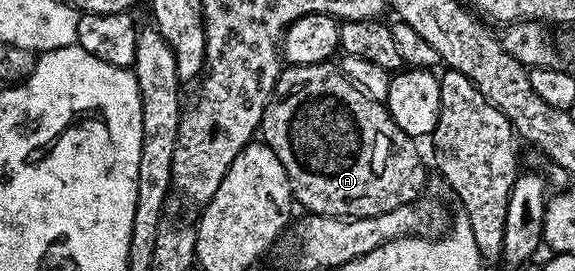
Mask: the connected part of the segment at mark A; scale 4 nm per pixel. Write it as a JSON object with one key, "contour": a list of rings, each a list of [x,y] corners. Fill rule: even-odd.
{"contour":[[[334,62],[325,64],[292,64],[283,67],[278,81],[274,87],[274,92],[270,96],[268,106],[262,115],[262,126],[260,129],[261,139],[276,154],[276,158],[284,166],[287,171],[287,178],[293,188],[293,199],[303,204],[305,211],[310,214],[322,216],[335,216],[343,218],[353,218],[361,216],[374,216],[384,214],[393,208],[400,207],[401,204],[413,204],[419,199],[418,184],[422,184],[426,180],[426,168],[422,165],[422,156],[418,153],[415,141],[408,134],[404,134],[404,130],[400,130],[400,126],[396,126],[396,122],[392,118],[392,114],[386,109],[385,103],[380,100],[374,100],[368,94],[364,94],[364,90],[353,80],[345,71],[342,72],[334,65]]]}

